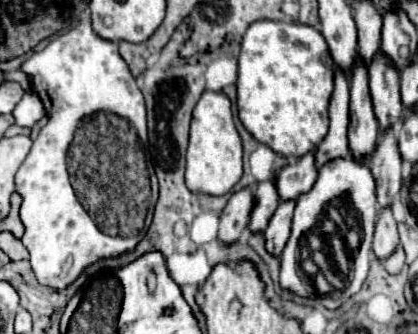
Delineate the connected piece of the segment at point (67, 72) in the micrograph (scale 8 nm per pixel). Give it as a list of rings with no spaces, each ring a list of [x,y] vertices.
[[[80,20],[52,40],[42,52],[34,52],[20,70],[30,76],[32,88],[42,98],[48,116],[48,124],[40,130],[28,158],[16,174],[16,190],[22,196],[20,218],[26,226],[22,242],[30,252],[30,264],[38,282],[54,290],[64,290],[86,266],[104,258],[128,254],[146,236],[146,220],[144,230],[136,236],[110,236],[96,226],[78,202],[66,168],[68,148],[78,124],[90,114],[114,114],[134,126],[138,140],[145,146],[148,141],[146,108],[136,78],[118,54],[118,44],[100,38],[92,30],[90,20]]]

